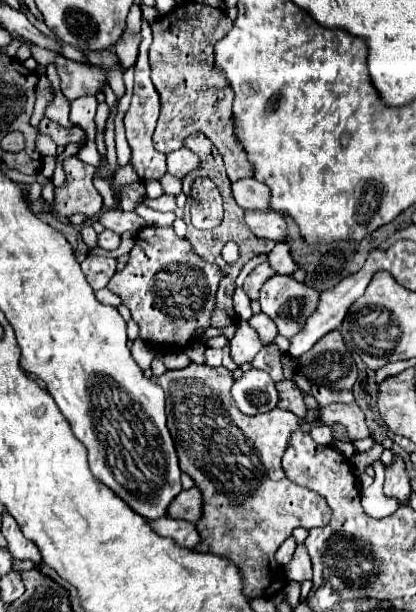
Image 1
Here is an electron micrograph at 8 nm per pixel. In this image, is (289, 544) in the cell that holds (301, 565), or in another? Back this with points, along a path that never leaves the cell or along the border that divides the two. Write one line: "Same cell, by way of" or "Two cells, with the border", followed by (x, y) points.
Two cells, with the border (283, 568), (287, 564), (289, 564), (289, 562), (291, 562), (291, 560), (294, 558), (296, 547), (298, 545)

